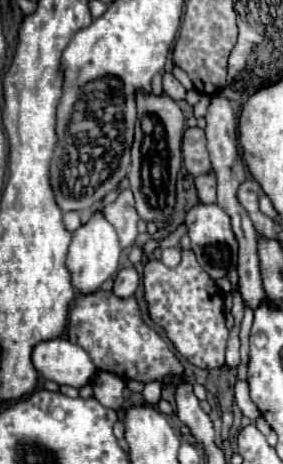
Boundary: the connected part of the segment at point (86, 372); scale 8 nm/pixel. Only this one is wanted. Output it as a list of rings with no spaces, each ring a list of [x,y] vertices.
[[[66,338],[44,340],[32,350],[34,368],[56,384],[68,384],[80,388],[94,376],[94,364],[90,356]]]

